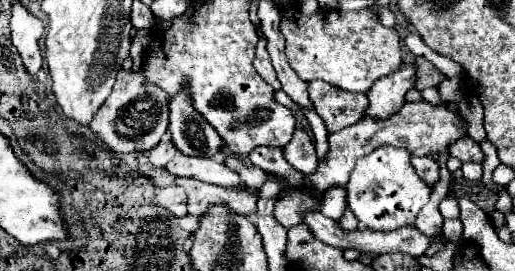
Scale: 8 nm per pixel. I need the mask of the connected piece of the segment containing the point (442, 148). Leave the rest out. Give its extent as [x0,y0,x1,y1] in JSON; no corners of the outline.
[307,100,467,196]

